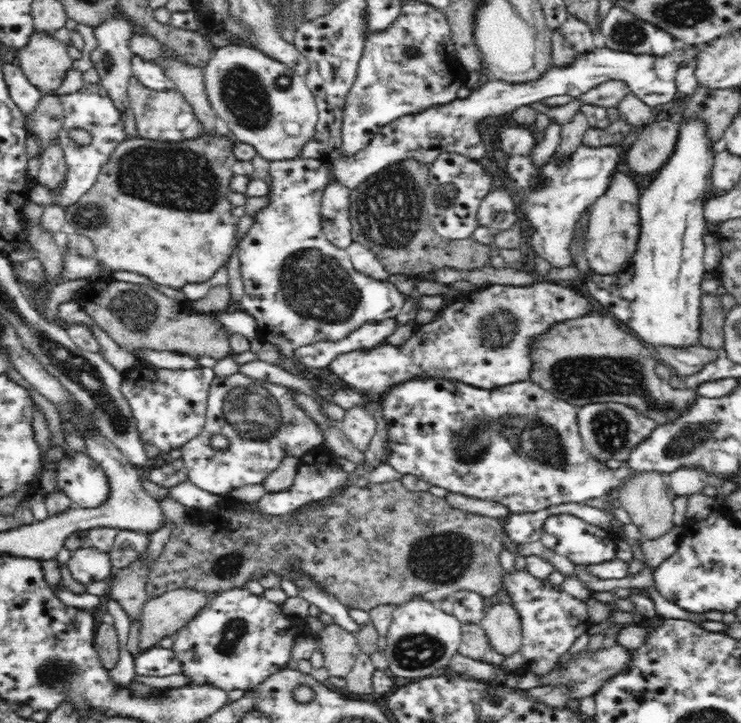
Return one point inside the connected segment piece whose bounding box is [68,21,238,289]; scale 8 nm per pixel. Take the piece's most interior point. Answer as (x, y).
(144, 181)

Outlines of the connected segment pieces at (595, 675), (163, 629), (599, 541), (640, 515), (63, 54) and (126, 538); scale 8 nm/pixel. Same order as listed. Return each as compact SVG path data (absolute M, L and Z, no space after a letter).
M612 645L612 648L598 650L596 654L586 654L584 658L568 662L564 672L548 672L535 674L546 684L568 684L572 688L572 698L594 696L604 682L612 676L624 671L631 660L631 650L622 645Z
M183 587L166 591L162 596L153 599L148 598L142 609L138 644L140 652L158 646L162 638L174 637L178 630L186 626L196 614L199 614L200 610L209 604L209 600L214 595L214 592L194 590L193 587Z
M570 514L550 516L544 522L541 541L545 548L565 556L575 566L601 564L616 559L616 556L614 556L614 552L616 552L616 532L610 532L610 536L608 536L608 532L600 530L600 527L589 524Z
M642 471L632 474L626 483L615 491L616 505L624 509L632 524L636 525L642 536L654 540L670 531L674 525L673 501L668 498L668 484L662 479L662 473Z
M34 32L26 47L15 51L16 63L30 83L38 87L44 95L52 95L62 85L68 70L73 69L74 60L68 55L67 46L54 39L50 34Z
M119 530L114 536L114 544L109 558L114 571L128 568L134 560L148 551L150 538L148 534L130 530Z

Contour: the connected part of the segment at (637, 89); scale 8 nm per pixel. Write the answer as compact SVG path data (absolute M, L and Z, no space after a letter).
M680 46L669 56L654 57L646 54L630 54L616 52L610 48L595 48L592 52L578 54L572 65L566 67L551 66L539 80L525 84L511 84L493 78L479 89L470 93L467 98L454 98L446 105L434 105L420 113L407 114L396 121L386 123L372 141L357 154L340 156L331 163L329 177L340 181L350 190L360 186L369 176L402 162L406 158L416 159L424 164L431 164L433 160L444 152L462 154L472 160L478 160L487 155L486 142L478 126L486 118L500 118L510 114L520 106L528 106L533 102L541 102L550 96L568 95L578 97L584 92L595 88L608 80L626 82L631 94L637 96L654 107L674 100L676 96L675 77L677 71L685 65L695 65L696 55L700 48L684 48Z

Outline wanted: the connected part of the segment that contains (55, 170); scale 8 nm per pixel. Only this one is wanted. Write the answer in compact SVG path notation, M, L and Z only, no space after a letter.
M60 142L53 143L40 154L41 167L34 181L38 184L57 192L64 184L67 172L64 151Z

